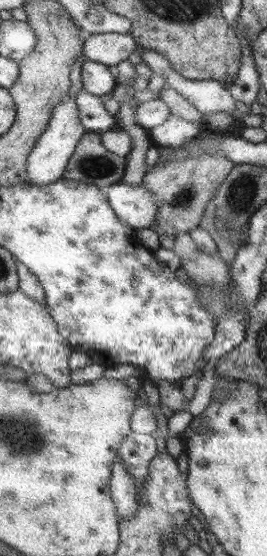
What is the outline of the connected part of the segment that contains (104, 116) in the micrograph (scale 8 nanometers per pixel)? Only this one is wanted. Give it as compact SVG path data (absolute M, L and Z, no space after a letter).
M84 89L77 94L76 104L80 111L80 120L87 132L117 128L116 116L111 115L101 101L101 96L93 95Z

